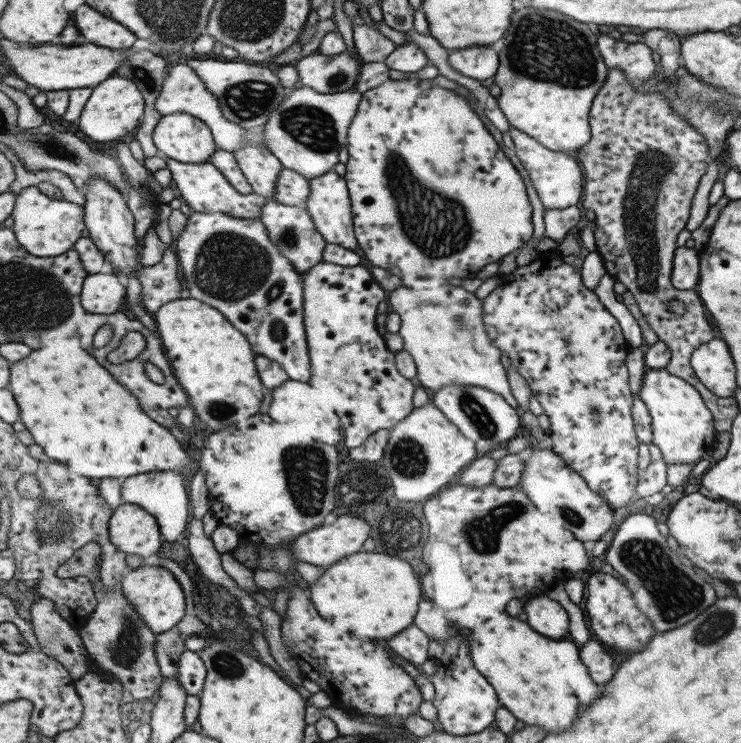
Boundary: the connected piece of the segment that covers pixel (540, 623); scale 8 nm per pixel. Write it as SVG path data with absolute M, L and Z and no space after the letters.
M548 594L540 597L529 597L524 611L528 623L537 633L555 640L565 640L570 637L570 614L560 602L555 602Z

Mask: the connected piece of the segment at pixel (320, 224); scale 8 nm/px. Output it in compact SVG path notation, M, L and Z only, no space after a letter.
M331 171L319 178L310 179L312 193L309 195L306 208L311 213L316 227L331 244L340 244L351 250L359 250L360 244L356 237L352 213L352 197L348 189L348 180Z

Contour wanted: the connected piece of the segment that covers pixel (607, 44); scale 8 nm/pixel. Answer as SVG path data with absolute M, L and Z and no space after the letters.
M605 34L598 36L598 48L605 63L611 68L617 68L625 73L625 77L631 82L643 82L655 72L655 62L651 60L651 50L642 43L636 43L632 39L630 44L611 40Z

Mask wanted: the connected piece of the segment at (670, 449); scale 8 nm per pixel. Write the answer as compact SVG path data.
M649 369L643 373L638 397L651 417L652 443L662 454L665 464L695 464L701 456L715 448L716 432L712 416L700 394L681 377L663 369Z

